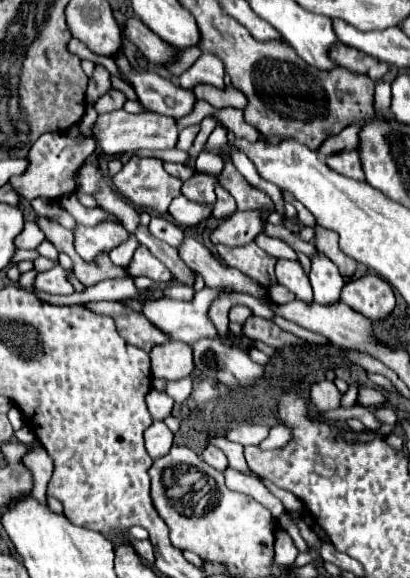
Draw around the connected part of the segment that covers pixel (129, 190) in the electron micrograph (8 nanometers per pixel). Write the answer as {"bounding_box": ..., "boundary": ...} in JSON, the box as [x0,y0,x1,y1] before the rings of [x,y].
{"bounding_box":[112,155,182,215],"boundary":[[[134,155],[118,175],[112,177],[114,187],[136,207],[154,209],[166,215],[168,205],[180,195],[182,181],[168,175],[160,159]]]}

